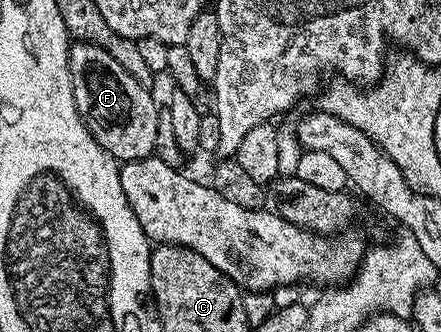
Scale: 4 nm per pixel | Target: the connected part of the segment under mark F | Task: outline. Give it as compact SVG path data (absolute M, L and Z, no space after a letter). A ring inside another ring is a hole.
M74 41L69 47L69 71L71 72L71 88L75 108L84 120L85 126L91 132L93 139L105 149L112 158L122 163L140 158L150 157L154 153L156 136L156 118L159 102L156 102L149 93L150 87L139 84L131 72L122 68L116 60L111 60L103 48L95 48L95 44Z

